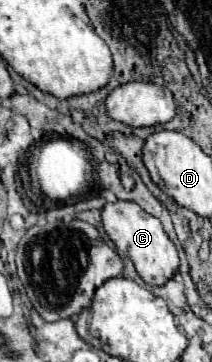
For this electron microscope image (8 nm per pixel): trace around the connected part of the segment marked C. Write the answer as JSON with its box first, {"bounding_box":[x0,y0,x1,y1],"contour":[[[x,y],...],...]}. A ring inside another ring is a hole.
{"bounding_box":[103,201,179,285],"contour":[[[133,201],[107,203],[103,209],[103,227],[109,239],[115,243],[117,251],[127,253],[127,257],[133,261],[137,273],[147,285],[165,285],[179,271],[177,247],[171,243],[171,239],[163,231],[161,221],[145,213],[137,203]]]}

